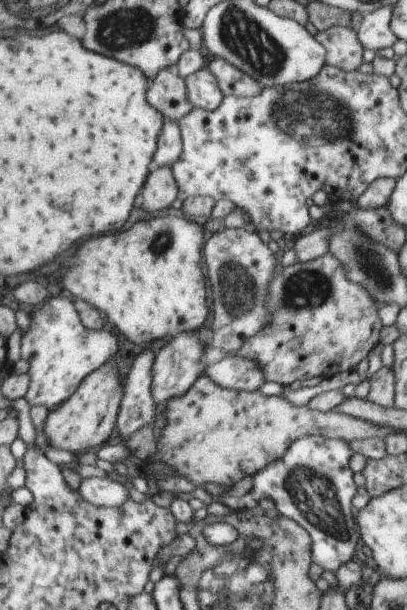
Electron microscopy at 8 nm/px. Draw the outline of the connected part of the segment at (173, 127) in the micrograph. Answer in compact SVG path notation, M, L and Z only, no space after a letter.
M167 121L158 137L158 149L154 153L155 166L157 168L173 167L179 161L183 151L183 140L178 122Z

